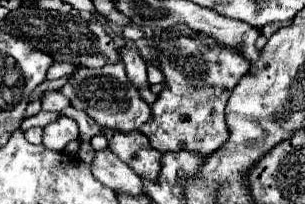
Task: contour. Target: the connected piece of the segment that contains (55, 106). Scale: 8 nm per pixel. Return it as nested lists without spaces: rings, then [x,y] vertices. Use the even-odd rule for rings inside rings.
[[[46,92],[42,98],[42,110],[48,112],[62,112],[70,108],[70,100],[66,96],[62,96],[62,92]]]

